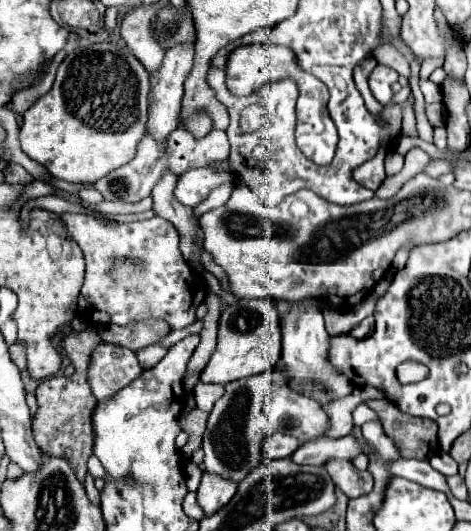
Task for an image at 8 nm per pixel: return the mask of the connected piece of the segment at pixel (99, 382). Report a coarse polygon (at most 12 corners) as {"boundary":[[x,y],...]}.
{"boundary":[[101,341],[87,381],[105,403],[143,369],[131,349]]}

